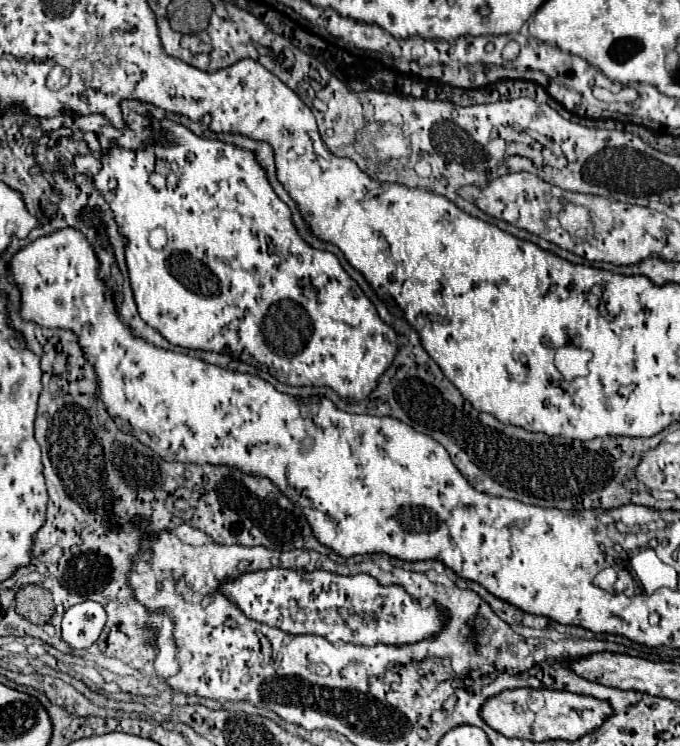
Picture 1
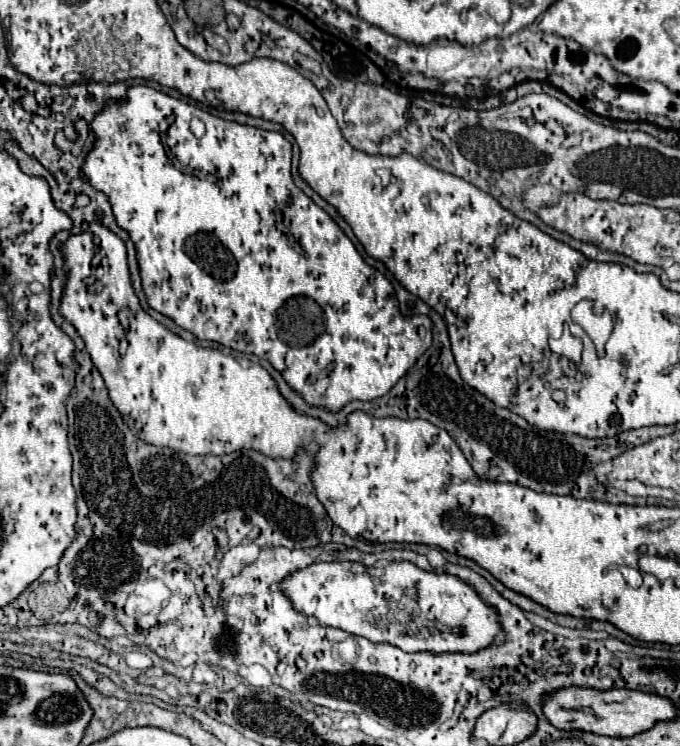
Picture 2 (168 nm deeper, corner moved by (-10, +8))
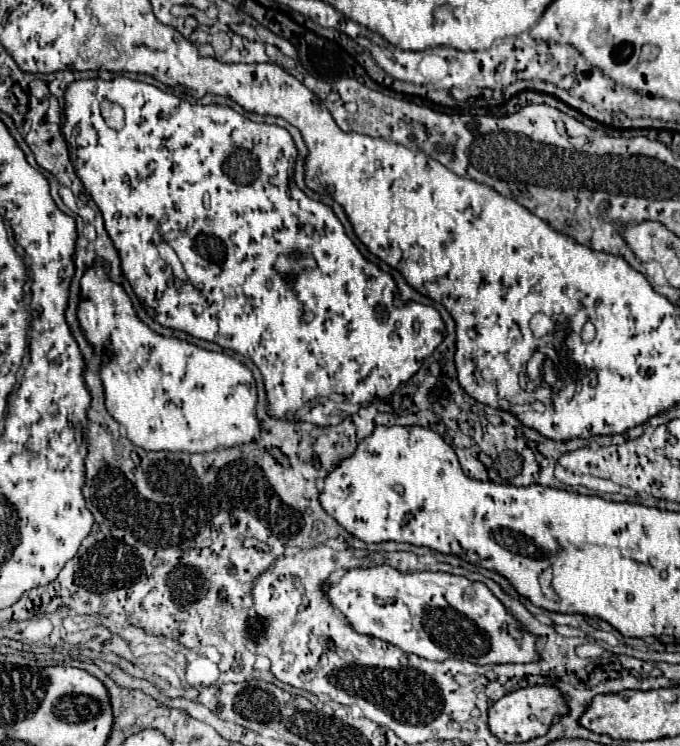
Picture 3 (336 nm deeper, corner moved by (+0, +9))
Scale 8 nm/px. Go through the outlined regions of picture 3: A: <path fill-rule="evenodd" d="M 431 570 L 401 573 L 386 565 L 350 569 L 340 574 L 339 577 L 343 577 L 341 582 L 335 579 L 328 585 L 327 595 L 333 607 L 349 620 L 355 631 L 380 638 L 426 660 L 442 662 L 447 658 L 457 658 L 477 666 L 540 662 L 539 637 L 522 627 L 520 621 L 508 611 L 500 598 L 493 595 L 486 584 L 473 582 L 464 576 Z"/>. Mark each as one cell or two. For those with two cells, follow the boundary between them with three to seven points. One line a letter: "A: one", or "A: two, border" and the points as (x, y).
A: one

